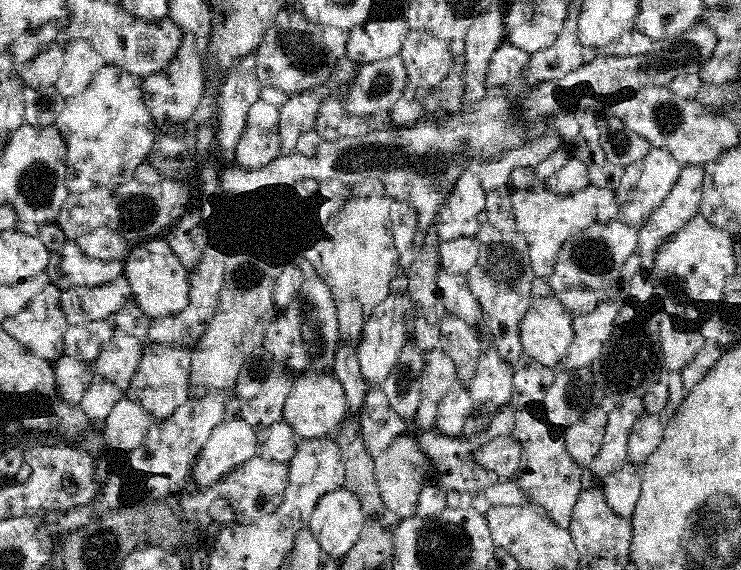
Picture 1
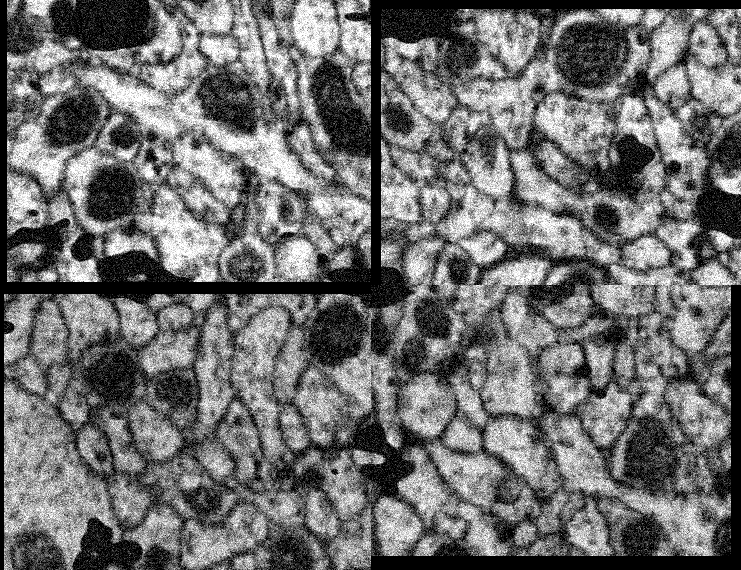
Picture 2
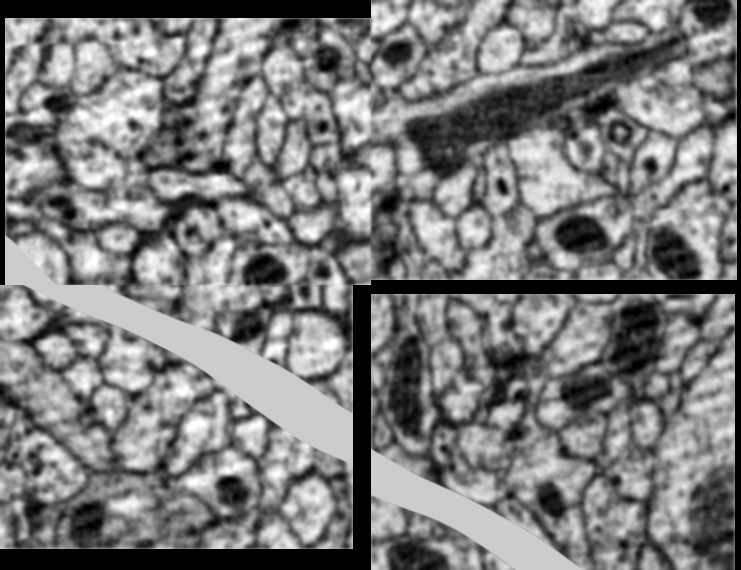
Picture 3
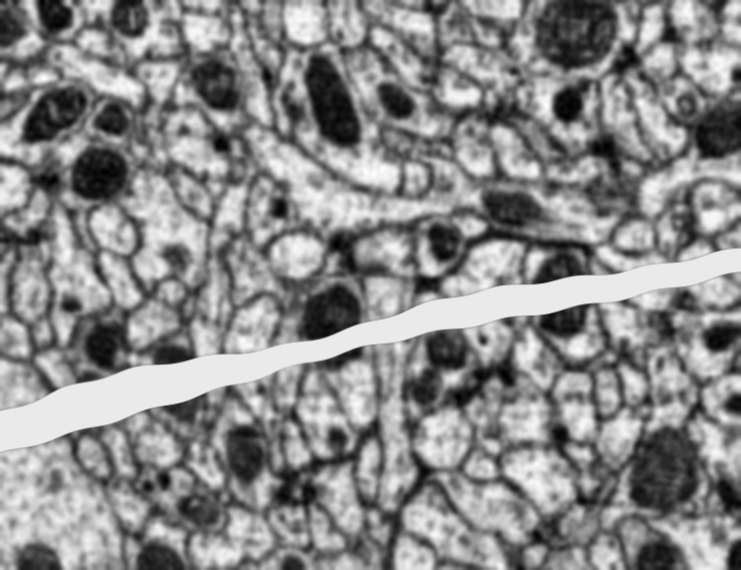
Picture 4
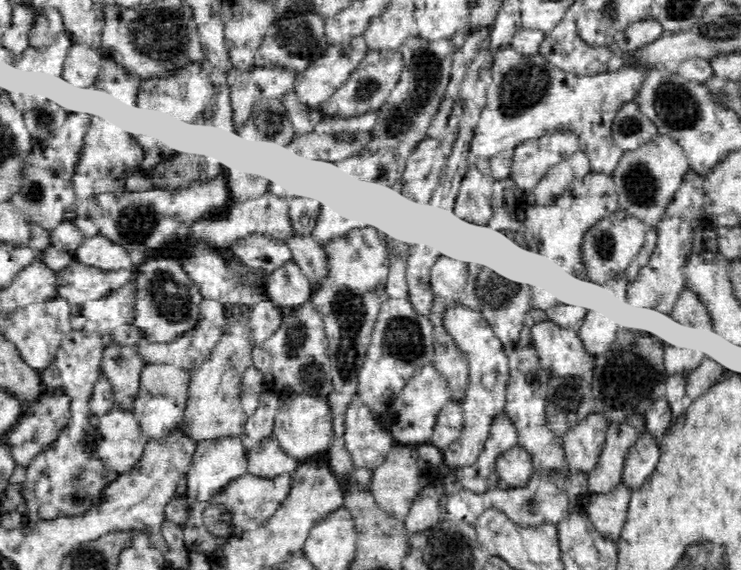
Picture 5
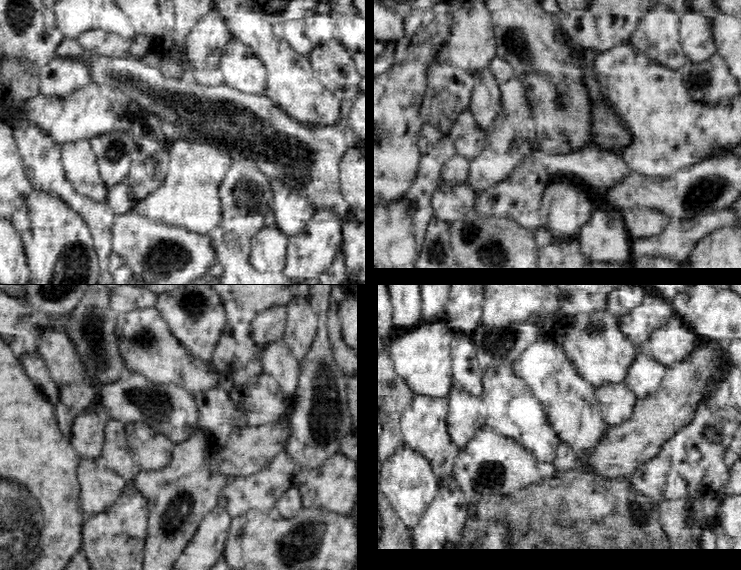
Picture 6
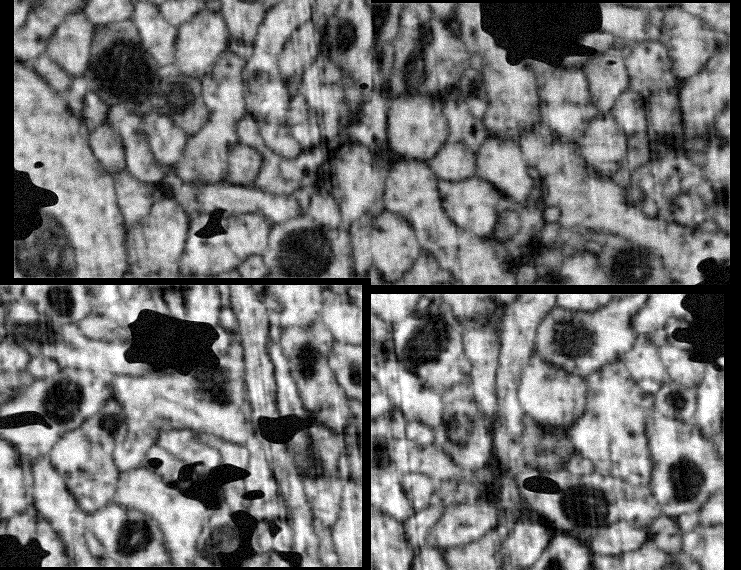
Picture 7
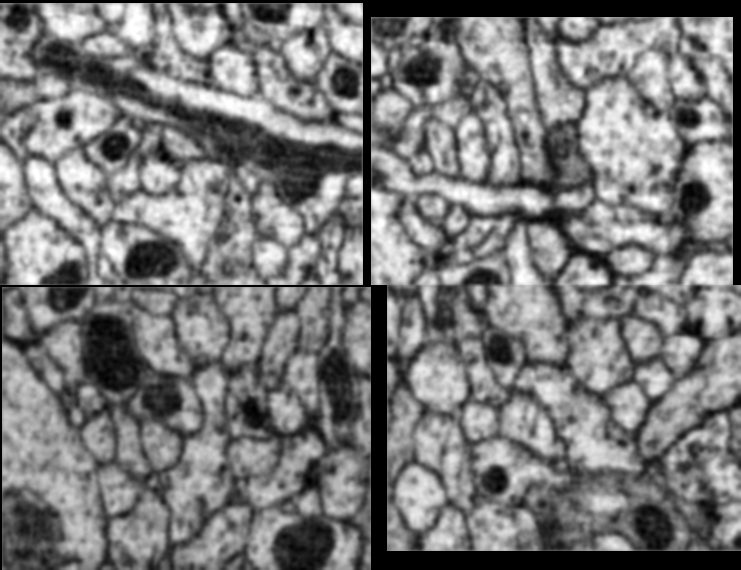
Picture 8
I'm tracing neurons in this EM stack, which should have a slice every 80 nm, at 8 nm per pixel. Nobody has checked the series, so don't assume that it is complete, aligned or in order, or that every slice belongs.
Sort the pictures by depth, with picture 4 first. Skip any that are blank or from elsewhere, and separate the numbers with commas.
4, 2, 5, 7, 1, 8, 3, 6

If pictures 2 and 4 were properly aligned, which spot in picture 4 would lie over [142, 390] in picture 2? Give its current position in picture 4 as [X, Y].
[134, 360]

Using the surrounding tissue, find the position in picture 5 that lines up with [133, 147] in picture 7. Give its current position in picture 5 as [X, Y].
[614, 457]

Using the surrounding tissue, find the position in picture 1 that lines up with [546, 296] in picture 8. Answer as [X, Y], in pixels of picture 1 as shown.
[210, 315]

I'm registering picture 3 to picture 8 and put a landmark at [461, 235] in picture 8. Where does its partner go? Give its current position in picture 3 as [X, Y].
[284, 223]

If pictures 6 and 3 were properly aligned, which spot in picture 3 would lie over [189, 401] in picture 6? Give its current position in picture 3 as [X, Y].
[540, 393]

